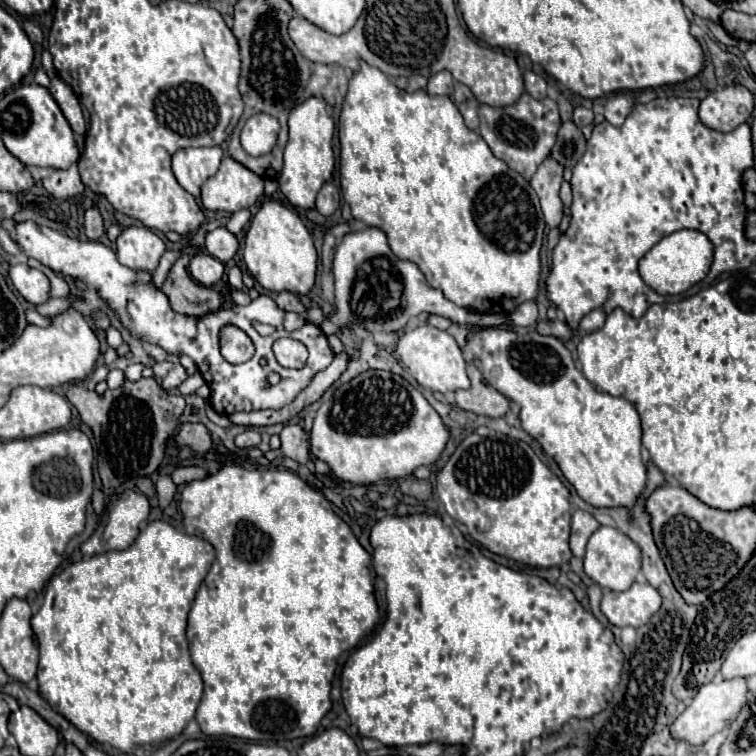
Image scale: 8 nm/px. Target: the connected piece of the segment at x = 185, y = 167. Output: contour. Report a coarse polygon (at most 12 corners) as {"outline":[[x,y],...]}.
{"outline":[[220,147],[180,149],[172,173],[190,195],[218,171]]}

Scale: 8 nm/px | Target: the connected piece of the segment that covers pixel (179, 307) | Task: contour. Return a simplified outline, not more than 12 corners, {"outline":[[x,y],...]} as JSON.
{"outline":[[182,255],[170,269],[162,291],[178,313],[191,317],[215,311],[230,298],[244,306],[248,293],[222,295],[187,278]]}

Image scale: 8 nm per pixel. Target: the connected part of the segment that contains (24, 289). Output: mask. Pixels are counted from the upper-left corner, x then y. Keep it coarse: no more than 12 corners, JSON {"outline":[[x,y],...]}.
{"outline":[[26,263],[10,267],[18,293],[30,305],[50,297],[50,281]]}

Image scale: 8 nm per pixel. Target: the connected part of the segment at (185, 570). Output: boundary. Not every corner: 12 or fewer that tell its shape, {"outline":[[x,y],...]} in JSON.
{"outline":[[164,521],[56,573],[38,693],[124,753],[204,689],[214,547]]}

